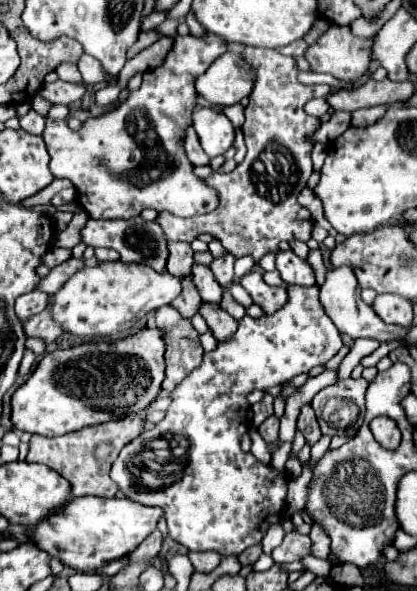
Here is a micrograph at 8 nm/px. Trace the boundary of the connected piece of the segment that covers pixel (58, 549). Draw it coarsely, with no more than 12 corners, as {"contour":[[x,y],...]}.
{"contour":[[78,497],[26,531],[78,571],[130,555],[164,511]]}

